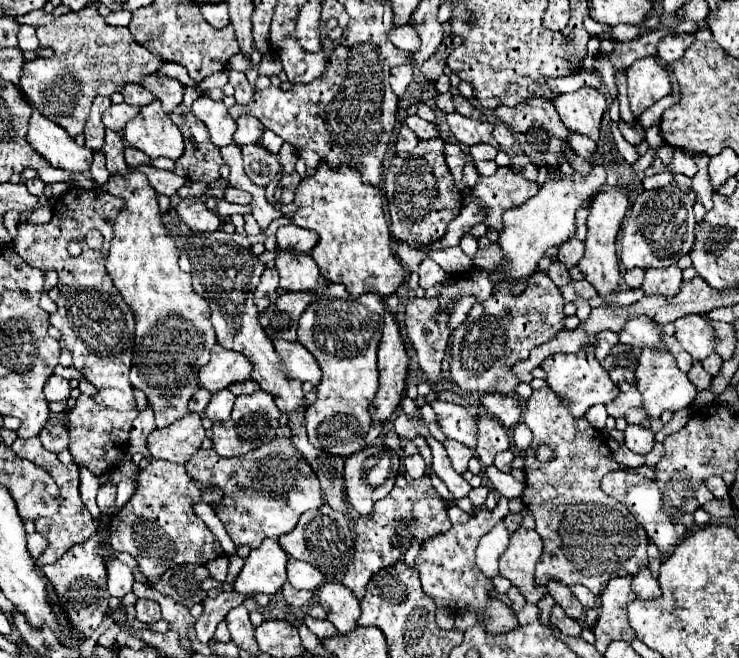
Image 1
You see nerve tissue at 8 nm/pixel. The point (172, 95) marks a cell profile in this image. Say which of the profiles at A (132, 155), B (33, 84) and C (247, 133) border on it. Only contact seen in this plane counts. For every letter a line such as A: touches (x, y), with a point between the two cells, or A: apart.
A: apart
B: touches (146, 75)
C: apart

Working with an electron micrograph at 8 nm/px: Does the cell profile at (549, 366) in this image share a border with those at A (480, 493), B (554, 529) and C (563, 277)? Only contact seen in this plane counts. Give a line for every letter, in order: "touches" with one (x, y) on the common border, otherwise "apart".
A: apart
B: touches (565, 399)
C: apart

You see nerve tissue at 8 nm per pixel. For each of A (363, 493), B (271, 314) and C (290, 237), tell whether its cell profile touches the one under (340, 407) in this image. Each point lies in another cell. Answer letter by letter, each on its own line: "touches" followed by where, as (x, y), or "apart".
A: touches (354, 453)
B: touches (305, 309)
C: touches (293, 249)

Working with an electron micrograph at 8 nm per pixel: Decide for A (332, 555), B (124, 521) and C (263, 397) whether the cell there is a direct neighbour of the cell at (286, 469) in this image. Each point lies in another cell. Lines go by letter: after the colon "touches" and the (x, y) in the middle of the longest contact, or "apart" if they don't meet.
A: touches (298, 520)
B: touches (206, 484)
C: touches (239, 455)

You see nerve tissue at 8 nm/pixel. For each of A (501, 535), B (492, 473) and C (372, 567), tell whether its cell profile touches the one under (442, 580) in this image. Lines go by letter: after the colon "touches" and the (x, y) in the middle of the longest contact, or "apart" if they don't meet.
A: touches (475, 552)
B: touches (505, 497)
C: touches (436, 534)

